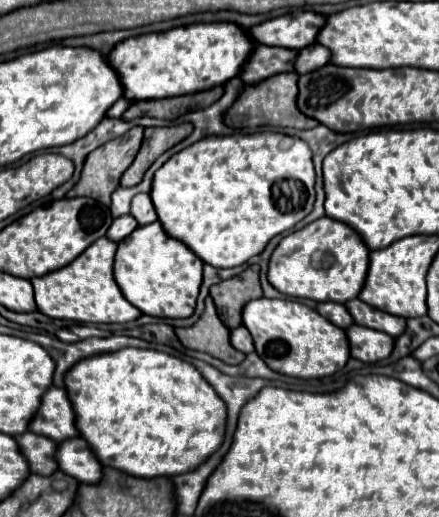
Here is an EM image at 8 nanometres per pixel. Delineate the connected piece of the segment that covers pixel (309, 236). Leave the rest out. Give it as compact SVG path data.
M323 216L305 228L291 232L277 244L269 260L267 278L271 286L285 296L309 298L315 302L333 300L345 304L359 294L365 282L367 266L369 250L361 236L357 236L357 232L347 224Z

